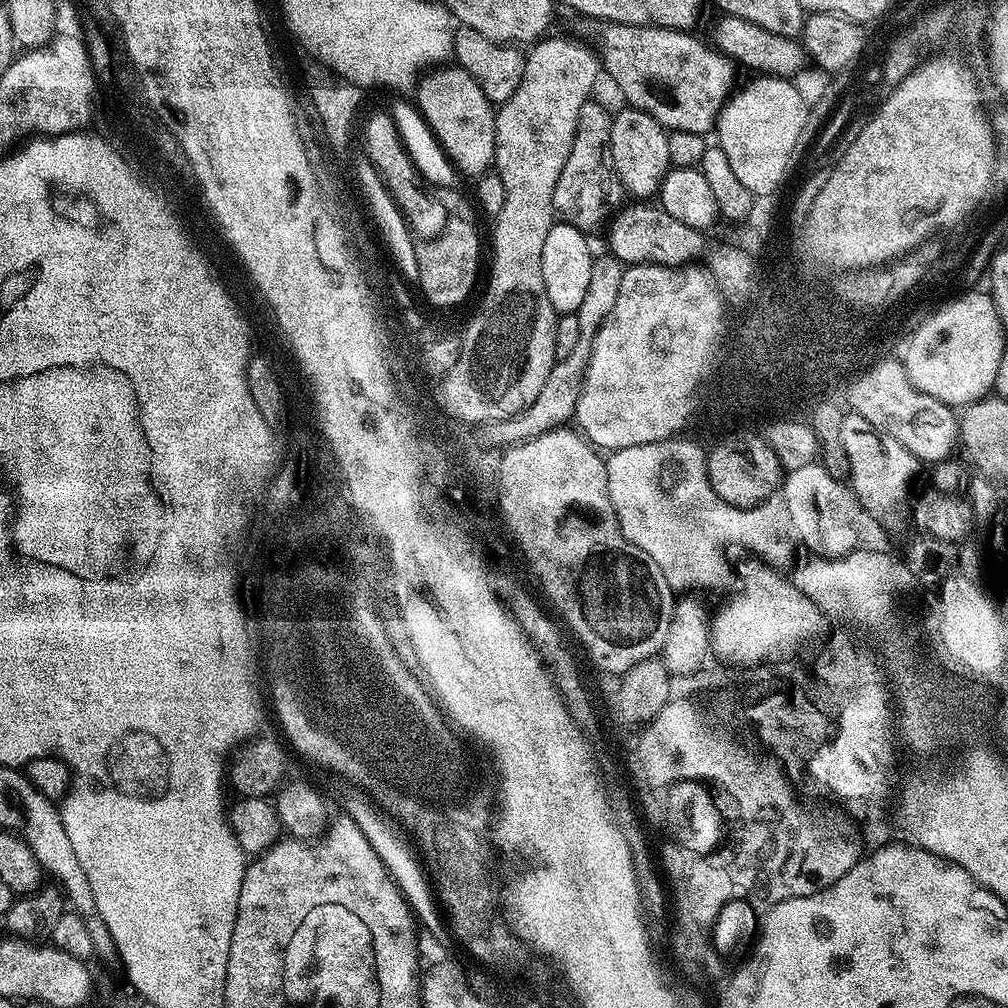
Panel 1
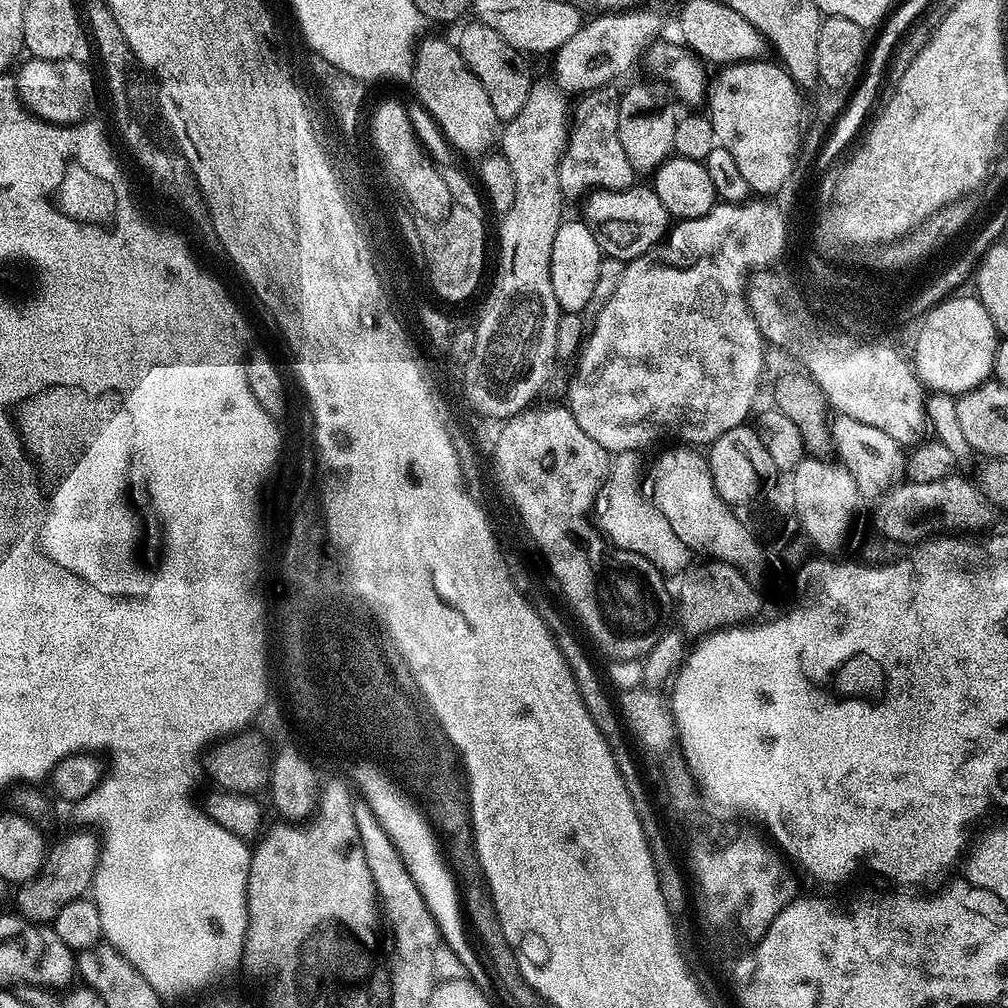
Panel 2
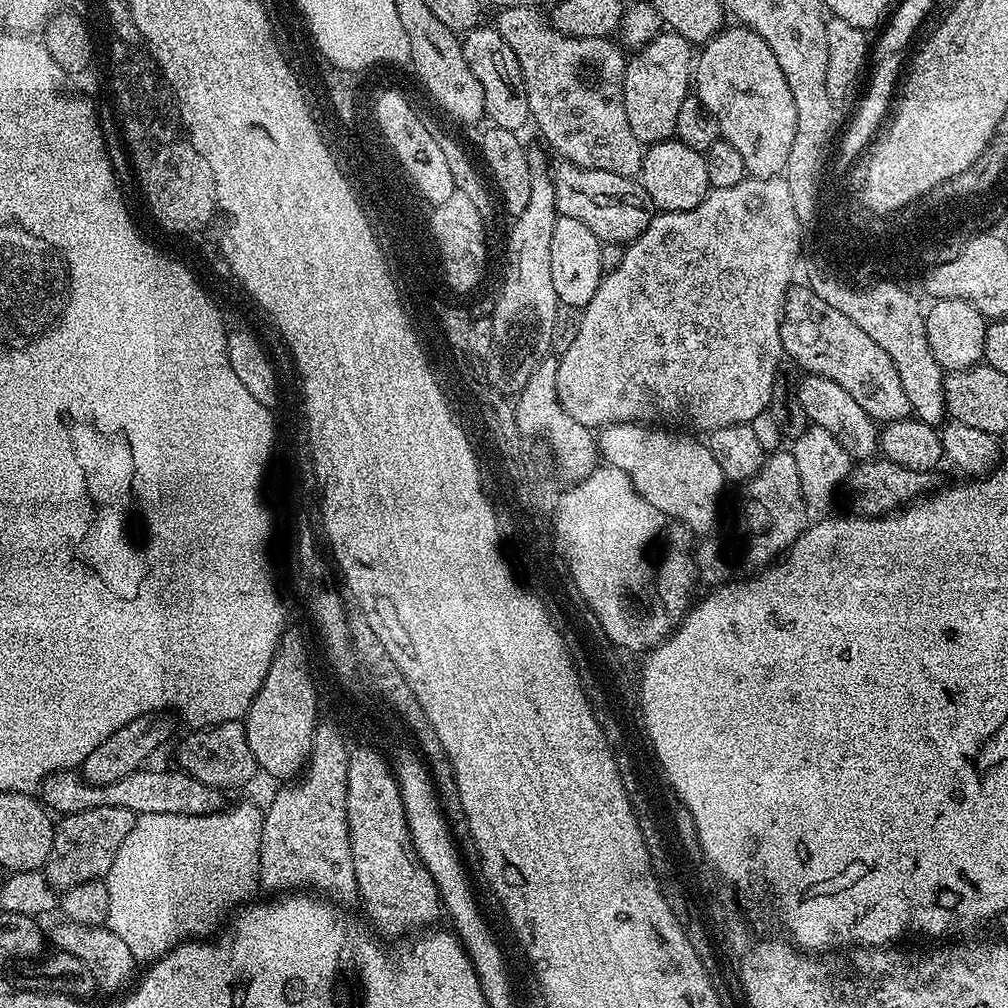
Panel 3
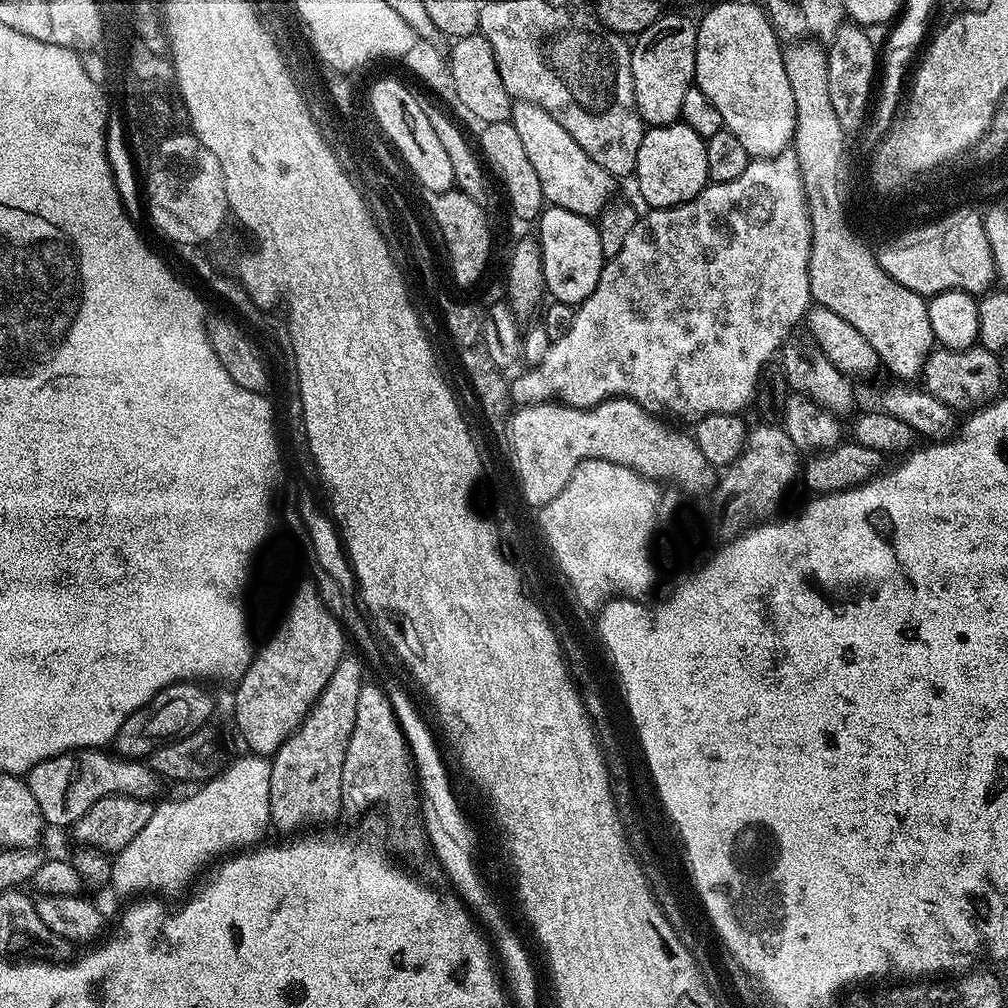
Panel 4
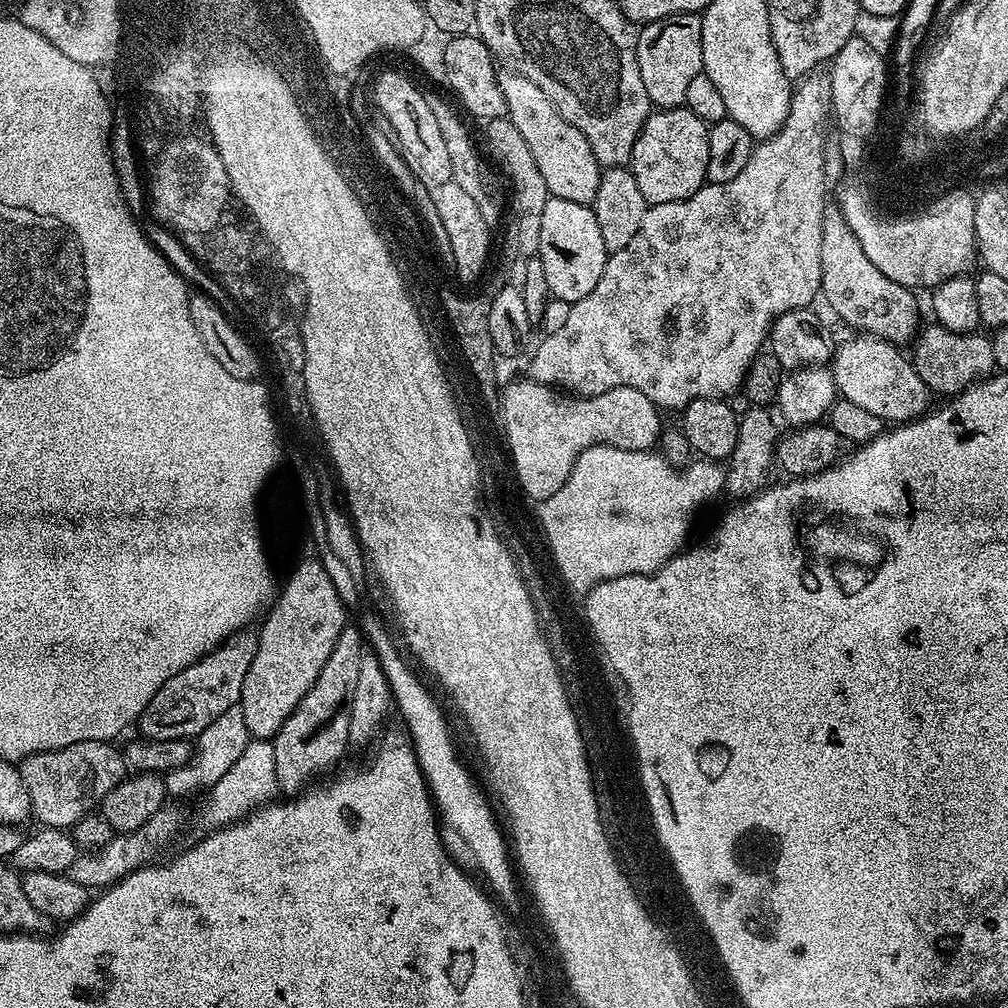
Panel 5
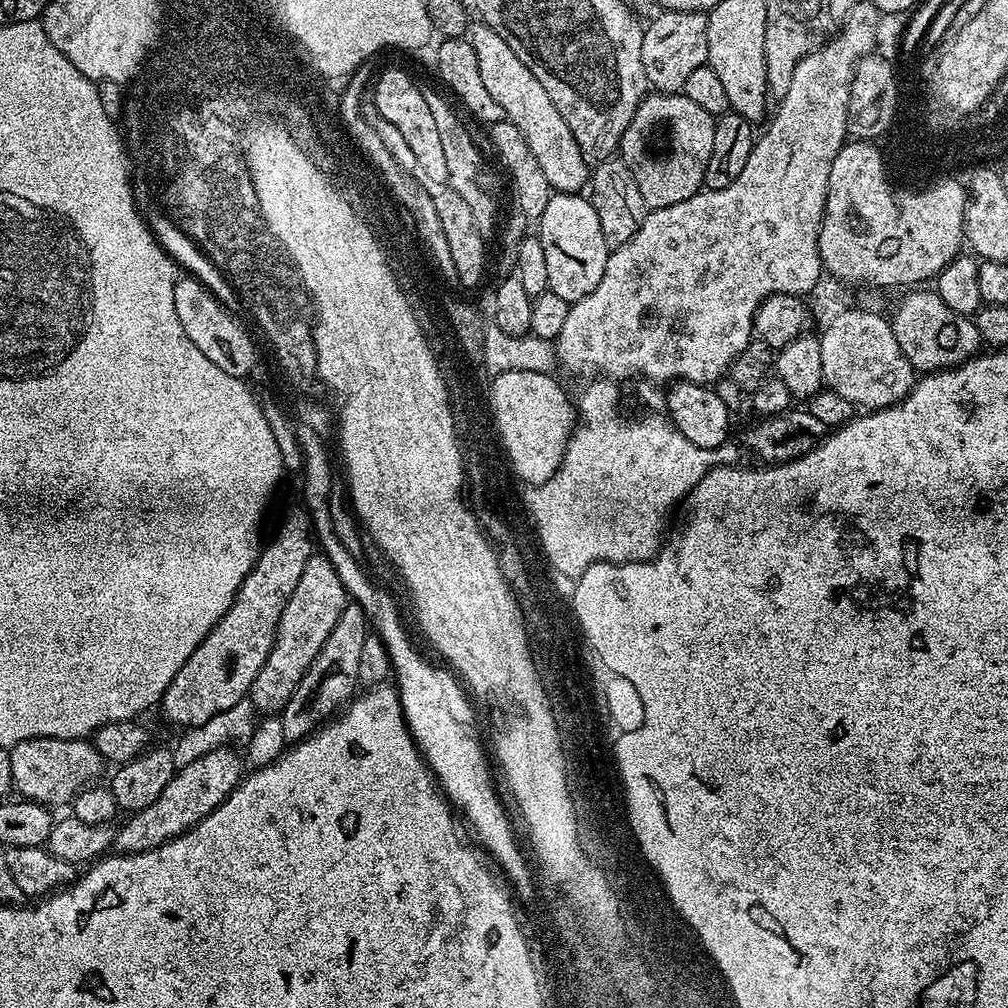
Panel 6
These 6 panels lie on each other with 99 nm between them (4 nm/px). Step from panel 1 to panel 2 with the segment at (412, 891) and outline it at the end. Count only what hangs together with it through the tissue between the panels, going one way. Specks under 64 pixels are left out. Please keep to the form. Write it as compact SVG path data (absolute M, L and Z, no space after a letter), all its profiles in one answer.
M360 768L360 772L355 772L355 774L359 777L360 785L363 785L365 792L368 793L371 801L370 808L374 810L374 814L382 822L386 832L390 834L400 857L406 862L406 870L410 870L410 878L414 878L414 886L418 886L422 898L438 926L443 947L468 971L465 972L467 979L471 980L474 986L478 986L480 992L491 993L494 988L491 974L485 967L481 953L470 935L461 889L458 887L457 877L442 851L437 829L433 827L429 817L423 811L415 812L413 801L404 800L404 796L400 796L400 792L396 792L396 788L392 788L392 784L388 784L388 776L384 776L384 772L376 772L376 768L372 768L372 772L368 772L368 768Z

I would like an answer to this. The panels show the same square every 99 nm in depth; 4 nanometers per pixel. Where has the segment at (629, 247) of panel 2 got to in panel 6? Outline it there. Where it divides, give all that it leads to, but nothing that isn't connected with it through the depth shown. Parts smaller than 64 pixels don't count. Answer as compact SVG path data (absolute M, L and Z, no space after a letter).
M473 23L466 38L474 46L474 54L478 54L478 70L487 92L498 106L502 106L508 121L522 130L522 138L526 138L526 146L530 146L530 152L538 158L538 166L542 174L546 174L546 182L550 182L553 193L579 193L580 187L589 183L590 164L570 126L566 126L562 114L558 114L554 102L550 102L550 94L546 94L542 82L530 74L530 66L526 66L526 62L522 62L490 26Z

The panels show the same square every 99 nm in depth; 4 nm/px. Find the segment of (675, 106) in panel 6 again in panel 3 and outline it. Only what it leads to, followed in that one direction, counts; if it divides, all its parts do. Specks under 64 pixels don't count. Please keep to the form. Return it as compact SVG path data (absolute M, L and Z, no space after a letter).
M675 138L647 145L638 179L646 194L650 194L653 209L660 212L694 210L710 191L704 158L705 153L690 150L690 146Z

